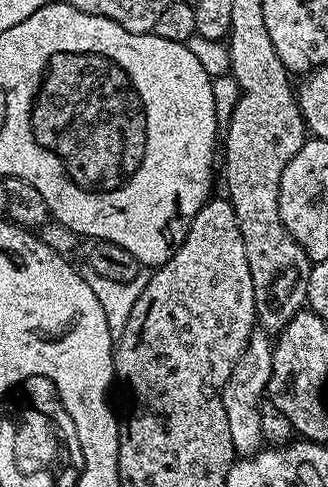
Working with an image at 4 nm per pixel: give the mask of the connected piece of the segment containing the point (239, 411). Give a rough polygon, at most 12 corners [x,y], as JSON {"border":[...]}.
{"border":[[253,330],[222,388],[237,456],[265,442],[269,332]]}

